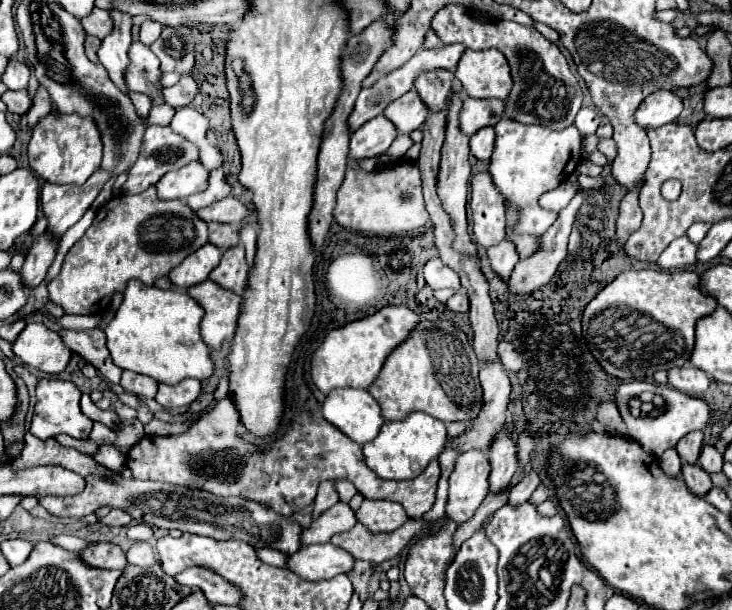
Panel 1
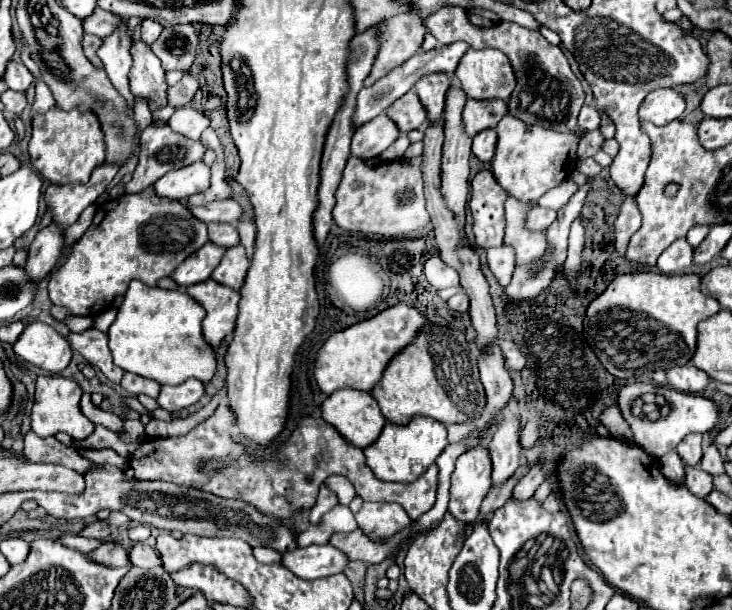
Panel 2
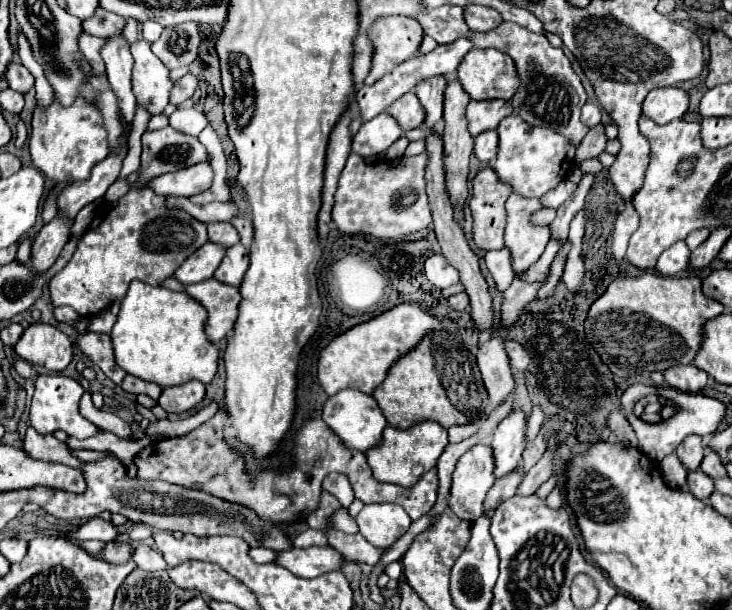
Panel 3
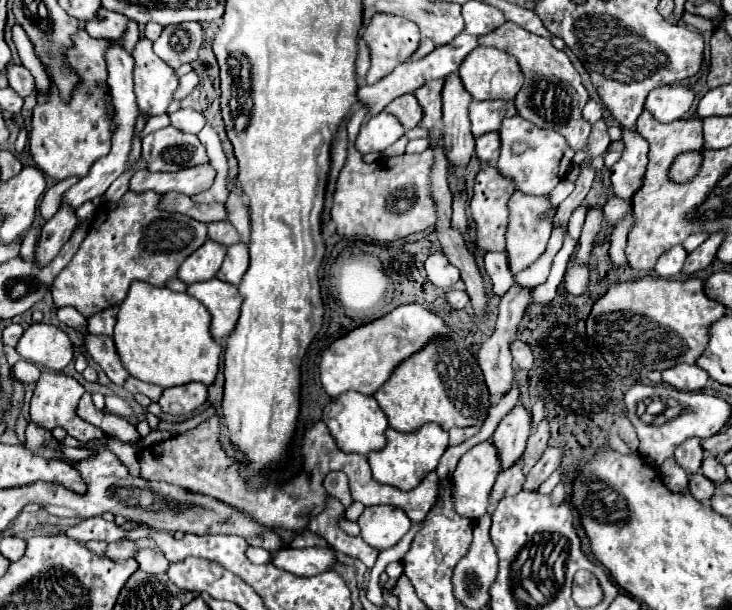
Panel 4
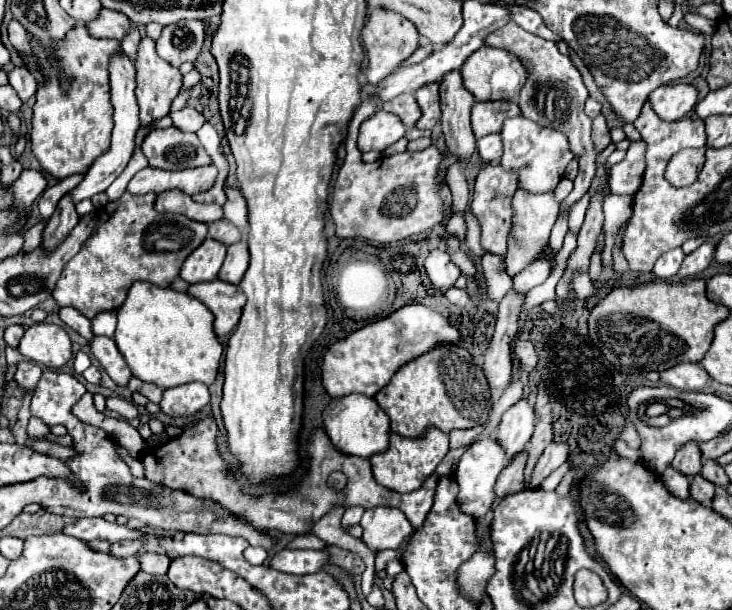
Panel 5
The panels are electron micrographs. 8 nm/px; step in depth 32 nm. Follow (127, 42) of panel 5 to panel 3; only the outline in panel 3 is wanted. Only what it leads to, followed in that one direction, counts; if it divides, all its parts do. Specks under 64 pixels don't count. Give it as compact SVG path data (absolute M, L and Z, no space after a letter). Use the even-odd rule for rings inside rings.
M134 18L127 19L126 26L123 29L123 35L129 46L137 41L138 21Z

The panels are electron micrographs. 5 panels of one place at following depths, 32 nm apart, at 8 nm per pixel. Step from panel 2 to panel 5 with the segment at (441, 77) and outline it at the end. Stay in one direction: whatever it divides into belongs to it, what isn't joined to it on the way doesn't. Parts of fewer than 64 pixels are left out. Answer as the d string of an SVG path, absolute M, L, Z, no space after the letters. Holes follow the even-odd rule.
M426 84L416 92L418 106L422 110L422 118L416 122L416 128L434 128L440 120L440 98L438 98L438 84Z

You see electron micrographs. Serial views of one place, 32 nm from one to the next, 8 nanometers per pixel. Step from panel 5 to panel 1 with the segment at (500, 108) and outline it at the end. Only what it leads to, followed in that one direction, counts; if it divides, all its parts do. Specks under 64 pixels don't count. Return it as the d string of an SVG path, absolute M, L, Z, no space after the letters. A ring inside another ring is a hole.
M464 96L460 110L460 128L466 136L472 136L480 128L496 126L504 116L504 100L476 100Z

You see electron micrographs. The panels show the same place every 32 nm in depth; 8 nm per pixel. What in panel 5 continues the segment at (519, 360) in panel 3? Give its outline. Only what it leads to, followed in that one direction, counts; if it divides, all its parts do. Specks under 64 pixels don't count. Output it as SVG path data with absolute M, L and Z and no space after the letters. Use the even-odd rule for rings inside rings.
M518 340L518 342L516 342L516 352L518 352L518 356L520 356L522 364L526 364L526 366L532 366L532 368L538 364L536 348L534 348L534 344L532 344L532 342Z

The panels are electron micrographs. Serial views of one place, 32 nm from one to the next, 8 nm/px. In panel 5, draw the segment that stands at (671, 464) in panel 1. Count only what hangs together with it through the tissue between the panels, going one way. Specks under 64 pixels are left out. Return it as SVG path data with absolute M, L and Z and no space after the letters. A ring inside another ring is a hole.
M668 466L668 468L664 470L662 482L664 482L664 486L668 488L668 492L670 492L672 496L676 496L676 498L680 498L680 500L688 500L688 498L690 498L690 492L688 492L690 480L688 480L684 474L680 474L678 470L674 470L672 466Z

